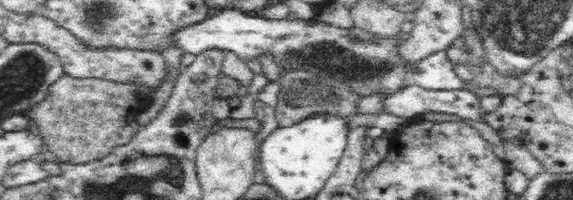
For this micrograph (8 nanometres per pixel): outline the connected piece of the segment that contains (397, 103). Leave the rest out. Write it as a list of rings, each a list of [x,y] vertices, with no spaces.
[[[418,86],[403,87],[383,101],[385,112],[401,117],[418,118],[426,111],[458,115],[477,121],[483,115],[480,99],[467,90],[431,90]]]

